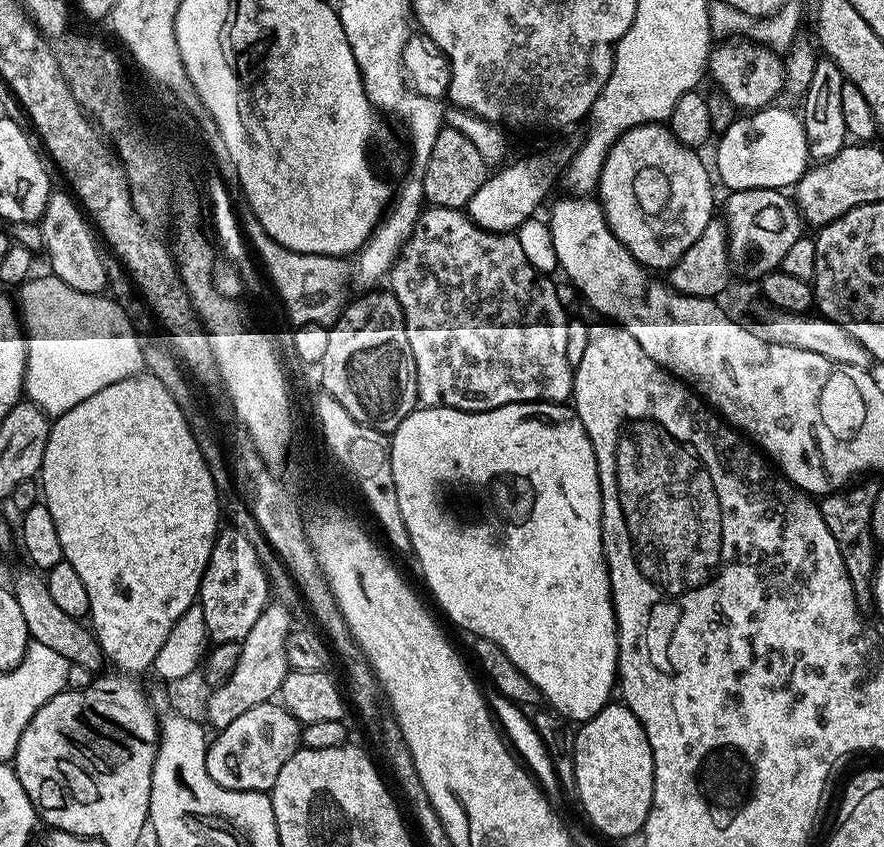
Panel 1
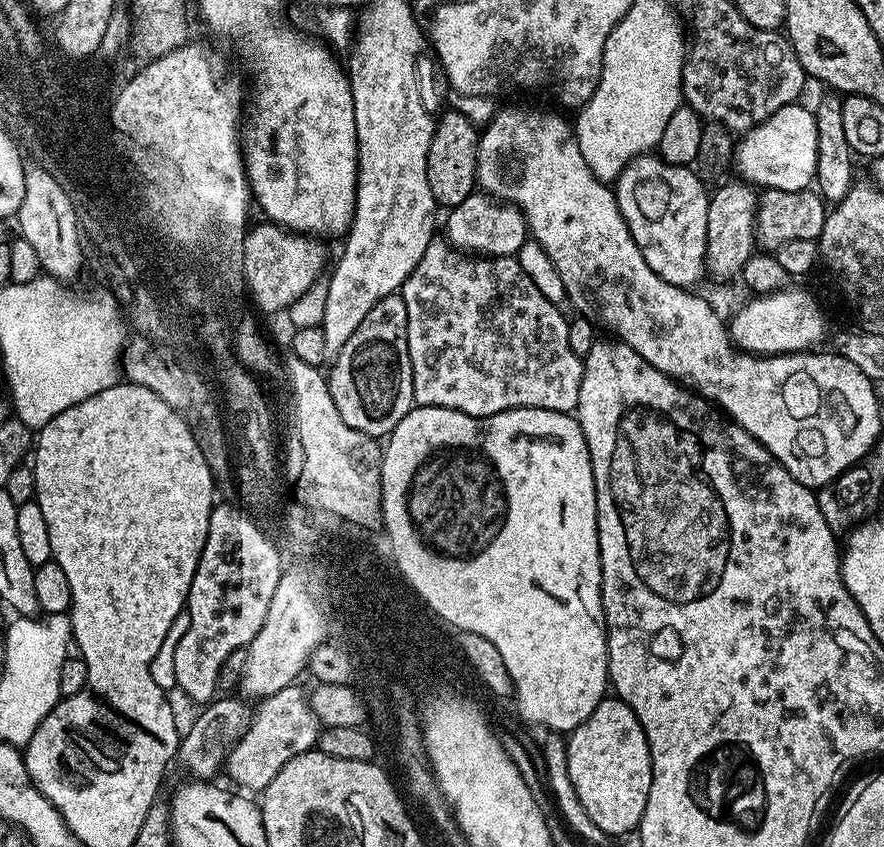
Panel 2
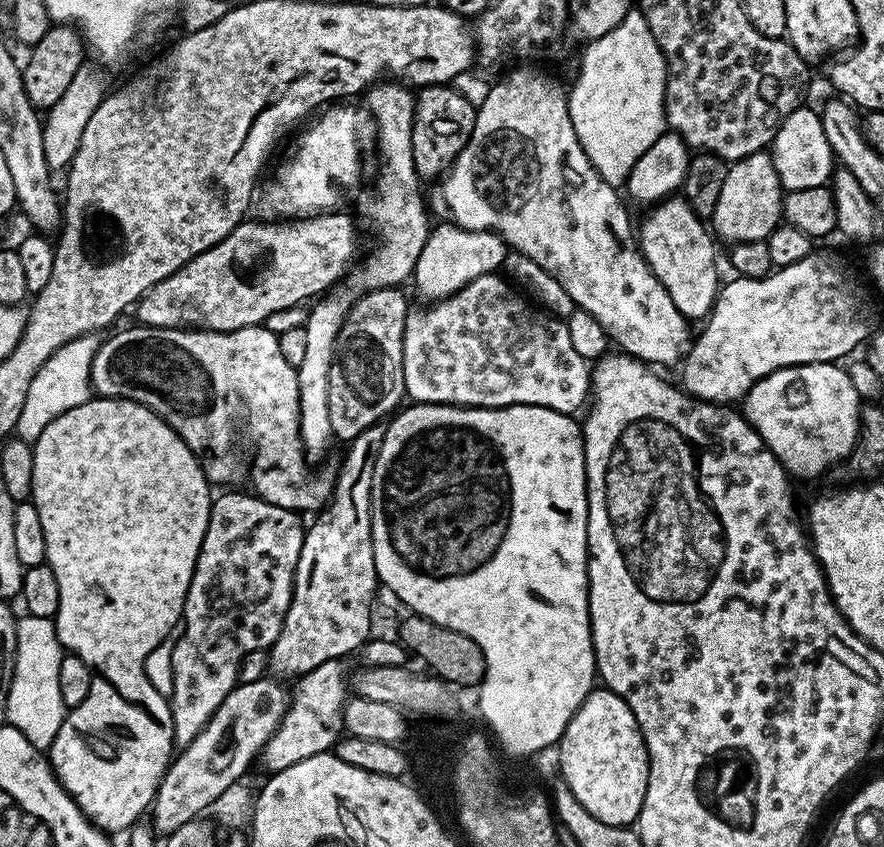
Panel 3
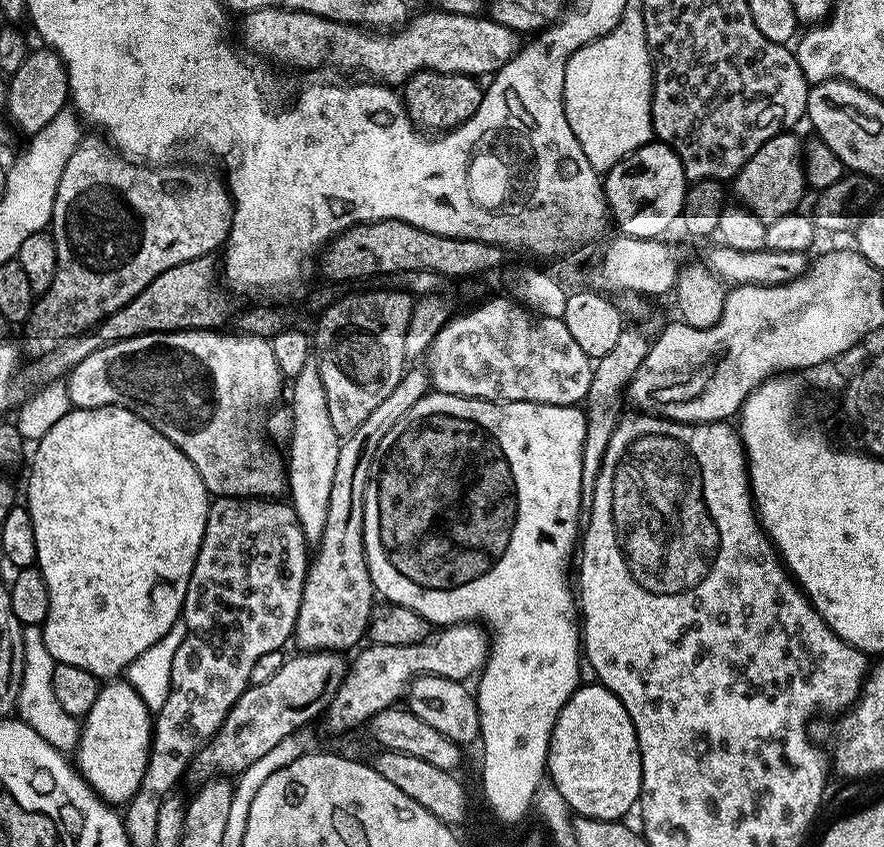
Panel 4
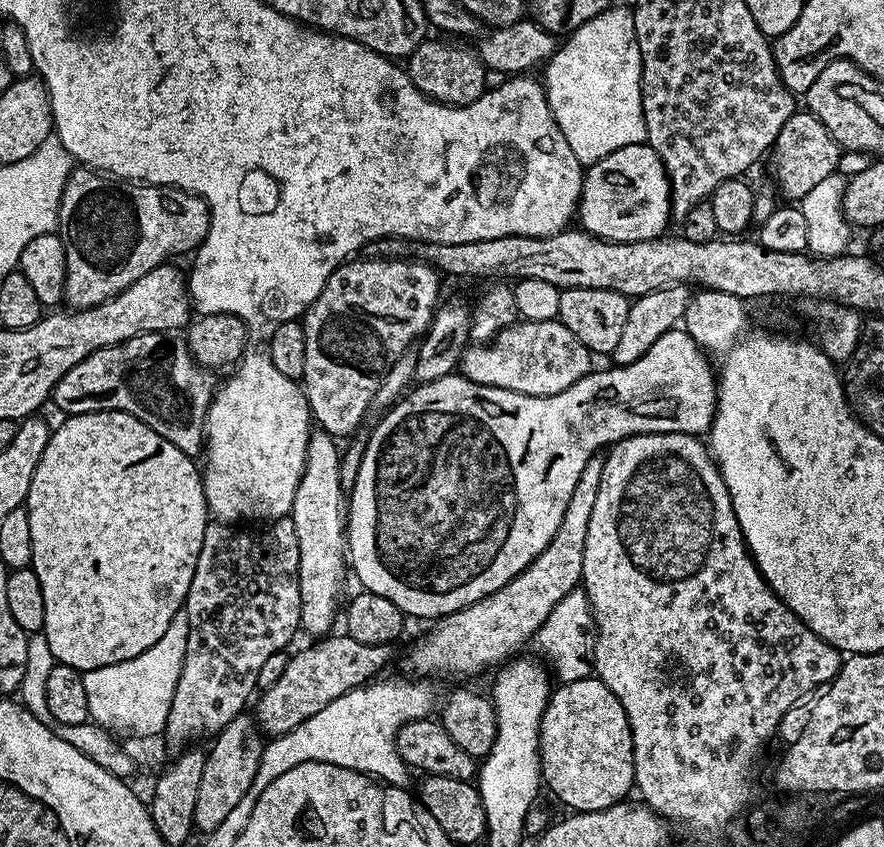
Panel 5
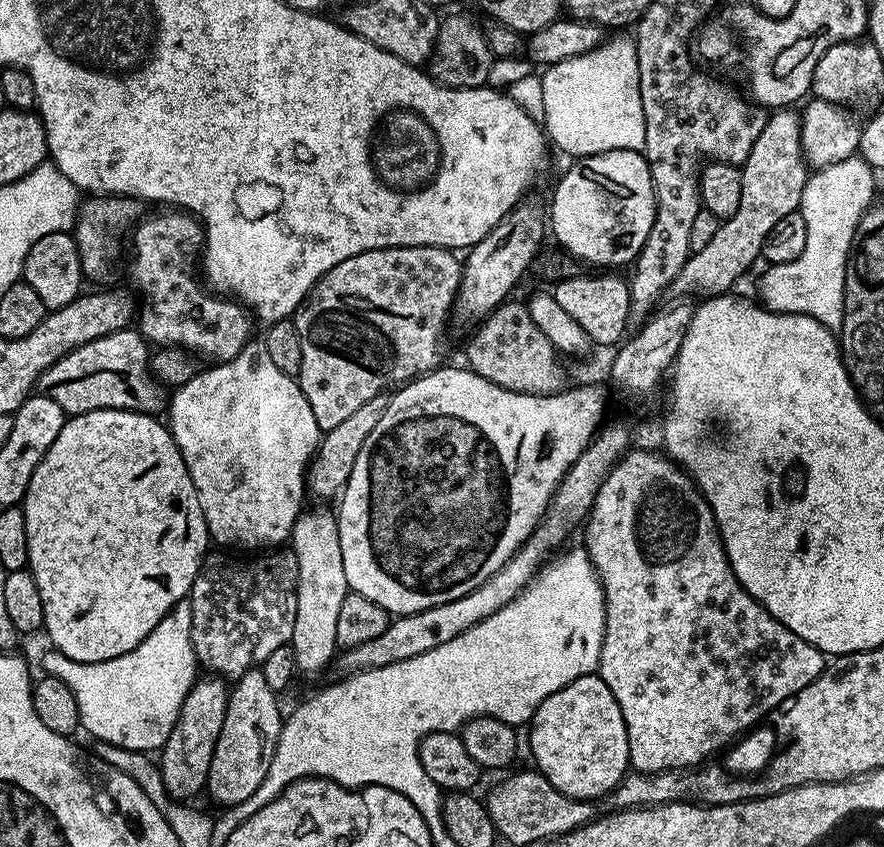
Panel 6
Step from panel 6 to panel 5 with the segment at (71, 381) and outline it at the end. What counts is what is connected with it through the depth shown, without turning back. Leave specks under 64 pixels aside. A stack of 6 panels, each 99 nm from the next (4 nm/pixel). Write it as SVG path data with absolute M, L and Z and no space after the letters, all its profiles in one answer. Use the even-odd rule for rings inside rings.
M151 332L130 338L118 346L110 346L82 358L54 386L50 397L51 403L57 404L68 416L81 416L91 412L125 412L138 418L150 430L162 434L166 442L174 442L178 450L195 457L201 451L204 442L204 420L208 417L208 407L215 396L218 380L213 373L204 368L192 356L191 347L180 340L171 340L171 335L162 332Z

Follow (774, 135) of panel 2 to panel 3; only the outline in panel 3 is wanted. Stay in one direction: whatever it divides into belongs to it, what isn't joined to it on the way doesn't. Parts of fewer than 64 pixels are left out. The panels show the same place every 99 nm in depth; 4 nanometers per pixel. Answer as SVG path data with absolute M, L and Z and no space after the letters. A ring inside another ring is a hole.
M807 106L796 108L783 120L770 145L770 151L780 184L788 192L825 185L836 168L836 159L826 138L820 115Z

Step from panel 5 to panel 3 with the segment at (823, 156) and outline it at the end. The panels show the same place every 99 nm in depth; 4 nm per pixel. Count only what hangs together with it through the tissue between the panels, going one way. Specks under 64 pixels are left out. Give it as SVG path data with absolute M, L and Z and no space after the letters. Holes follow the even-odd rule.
M771 151L755 152L745 160L737 160L729 167L726 182L722 182L722 190L718 194L718 206L714 206L714 214L710 218L711 231L721 241L724 239L728 246L759 240L767 241L770 233L782 223L785 195L785 188L780 184L778 172L772 164Z

